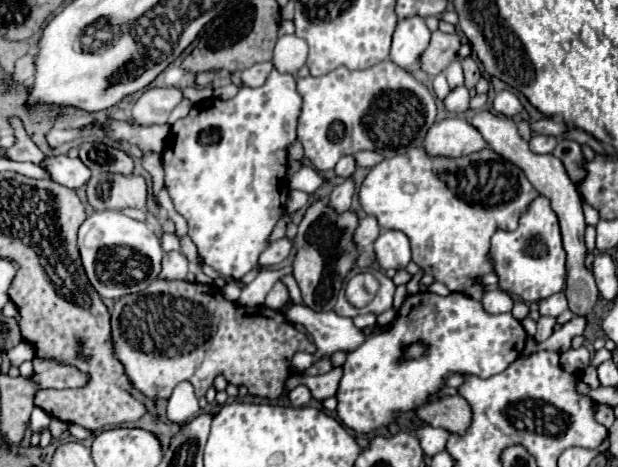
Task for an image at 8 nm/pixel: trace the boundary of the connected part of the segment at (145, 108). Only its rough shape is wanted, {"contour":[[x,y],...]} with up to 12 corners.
{"contour":[[148,88],[132,108],[140,126],[166,124],[178,88]]}

